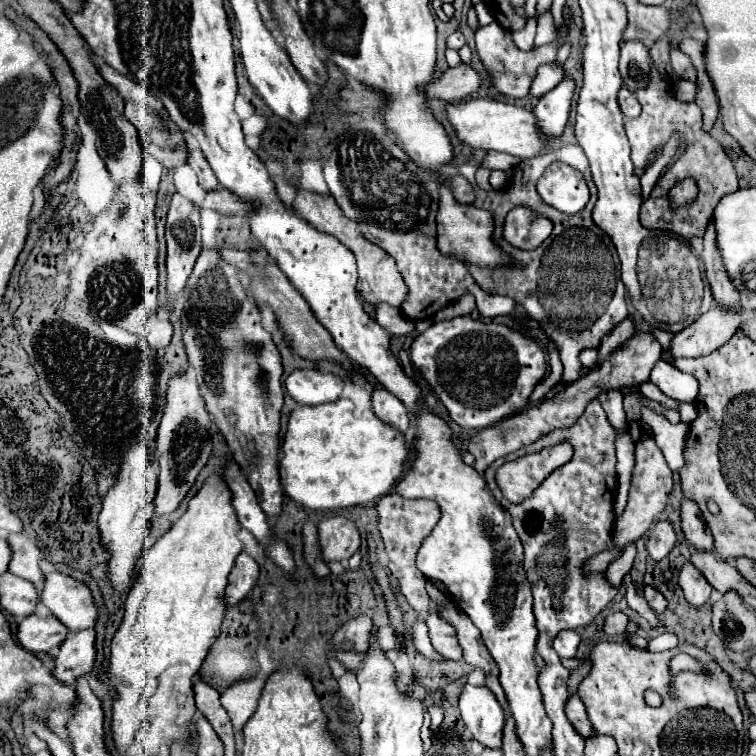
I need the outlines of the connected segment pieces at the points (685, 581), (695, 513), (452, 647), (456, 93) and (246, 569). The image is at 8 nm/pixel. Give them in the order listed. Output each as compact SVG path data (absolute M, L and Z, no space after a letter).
M686 564L680 570L680 586L684 590L684 598L692 606L700 608L710 600L712 586L704 580L704 576L700 576L700 572L696 572L696 568L692 568L692 564Z
M684 500L680 512L682 512L682 530L686 540L698 550L714 552L712 534L708 532L708 526L704 524L704 518L700 516L700 508L696 508L692 500Z
M432 612L426 618L426 624L430 628L430 640L436 652L450 660L462 660L462 648L454 634L454 626L448 624L438 612Z
M460 64L456 68L448 68L440 80L434 80L426 88L426 96L456 102L456 100L462 100L468 94L476 92L480 88L480 84L482 84L480 74L472 66Z
M242 552L236 558L236 564L230 572L230 582L226 588L226 606L234 606L242 598L246 598L246 594L254 588L256 578L258 578L258 562L248 552Z

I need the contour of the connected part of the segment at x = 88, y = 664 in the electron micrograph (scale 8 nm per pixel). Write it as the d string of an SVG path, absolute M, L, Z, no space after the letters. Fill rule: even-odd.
M94 630L68 634L68 638L62 642L58 656L56 656L54 676L60 682L74 688L80 676L86 676L88 672L92 672L94 662L96 662L94 640L96 640Z

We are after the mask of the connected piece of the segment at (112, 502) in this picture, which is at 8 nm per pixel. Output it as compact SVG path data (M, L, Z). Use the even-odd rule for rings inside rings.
M134 442L130 450L122 456L116 482L102 500L102 512L98 516L98 528L102 534L102 544L110 552L110 566L108 574L118 592L126 592L130 588L132 568L136 560L144 552L144 538L148 534L150 518L154 512L154 496L156 496L156 472L154 472L154 460L150 456L150 450L146 442Z

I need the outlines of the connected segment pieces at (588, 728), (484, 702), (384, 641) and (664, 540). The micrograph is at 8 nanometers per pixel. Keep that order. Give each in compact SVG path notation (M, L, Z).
M574 694L568 698L568 704L566 704L566 716L568 720L572 720L572 724L576 726L576 730L584 736L584 738L590 738L594 736L594 728L588 720L588 714L586 714L586 708L582 704L582 700Z
M464 686L460 694L460 714L474 740L484 748L502 748L504 710L486 686Z
M392 626L390 628L380 628L378 636L380 636L380 646L384 646L386 650L392 650L392 648L398 646L400 638L396 638L396 628L392 628Z
M660 520L646 542L646 550L654 560L662 560L676 544L676 532L670 520Z

